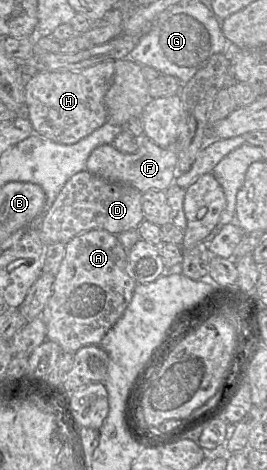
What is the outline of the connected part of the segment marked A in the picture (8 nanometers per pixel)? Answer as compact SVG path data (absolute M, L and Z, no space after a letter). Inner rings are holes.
M90 230L66 244L65 256L53 284L53 292L41 317L47 326L47 339L57 343L63 352L75 353L83 346L100 344L108 330L129 305L136 281L127 273L128 251L117 235L106 230Z

